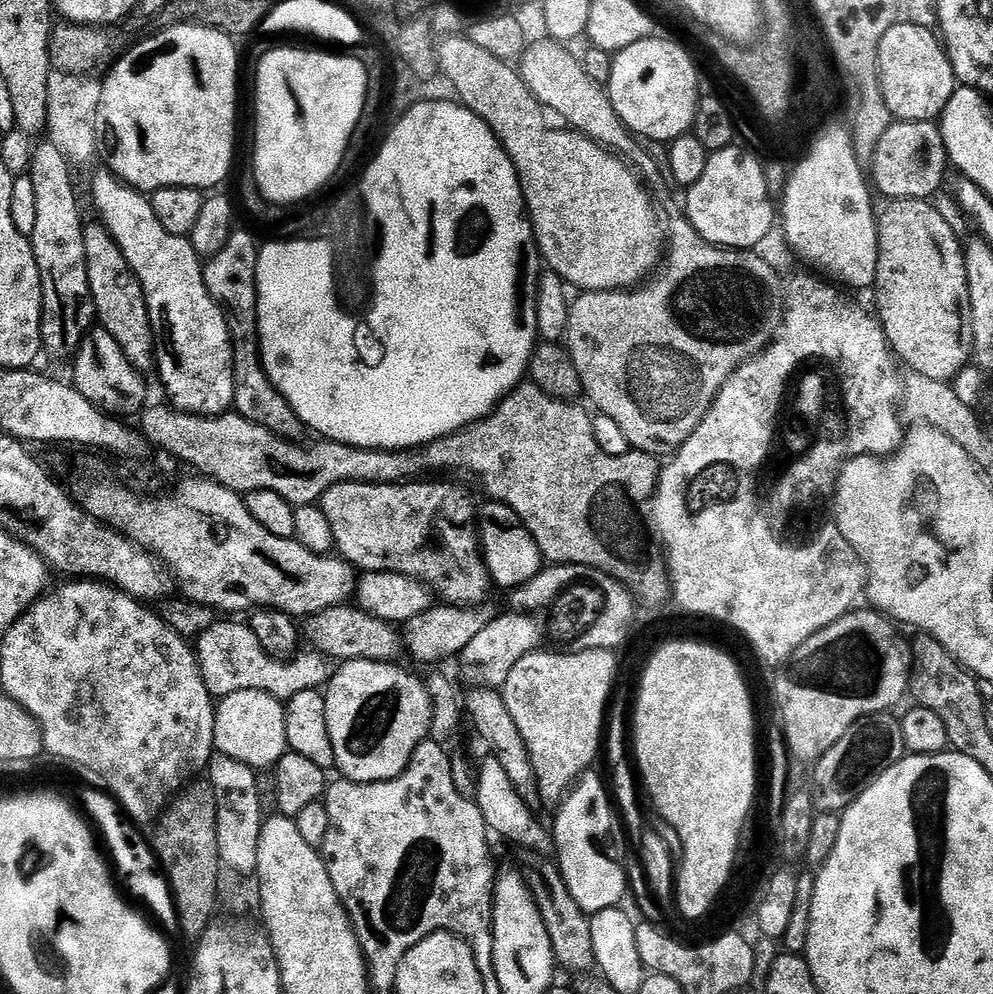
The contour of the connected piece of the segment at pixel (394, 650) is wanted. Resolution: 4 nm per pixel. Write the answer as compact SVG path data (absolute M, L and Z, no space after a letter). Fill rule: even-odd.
M351 603L335 604L332 608L307 617L302 628L313 649L332 662L345 660L373 660L387 664L402 652L402 636L393 625L382 618L374 618ZM352 607L352 608L351 608ZM308 624L308 625L307 625ZM336 660L336 661L335 661Z

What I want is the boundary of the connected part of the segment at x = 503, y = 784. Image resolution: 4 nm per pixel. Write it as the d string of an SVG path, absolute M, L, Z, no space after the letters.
M493 756L486 757L482 766L478 768L478 786L476 805L482 812L483 820L486 821L491 833L496 833L504 839L518 844L526 850L532 850L540 855L540 858L552 858L556 855L556 839L553 831L548 829L536 818L535 812L514 786L502 762Z

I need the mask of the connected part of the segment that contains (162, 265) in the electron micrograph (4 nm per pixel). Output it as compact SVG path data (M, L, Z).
M100 170L100 173L92 180L92 200L96 203L96 208L100 211L99 219L110 230L110 234L118 242L118 246L122 250L122 254L126 254L126 262L130 262L130 266L134 270L134 274L138 278L138 282L142 282L142 290L146 294L146 306L150 314L150 326L156 335L156 359L155 367L160 368L160 380L164 383L164 392L169 396L171 407L177 412L188 412L191 416L223 416L225 412L232 408L234 402L234 366L232 365L232 339L228 333L228 323L224 317L224 311L216 305L214 298L210 294L210 290L206 290L206 282L204 281L204 264L202 258L194 250L191 239L187 236L175 236L170 234L162 227L162 222L158 222L158 217L152 209L151 199L145 193L136 191L122 183L117 176L113 176L107 170Z

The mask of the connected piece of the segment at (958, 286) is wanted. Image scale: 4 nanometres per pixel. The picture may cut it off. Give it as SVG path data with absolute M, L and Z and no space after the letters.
M897 200L879 217L880 253L874 285L880 325L893 353L905 369L926 374L926 378L952 382L974 356L970 286L966 282L966 262L962 240L956 237L948 220L928 200Z

